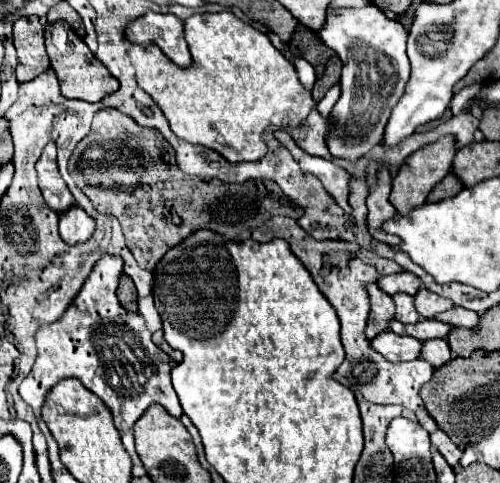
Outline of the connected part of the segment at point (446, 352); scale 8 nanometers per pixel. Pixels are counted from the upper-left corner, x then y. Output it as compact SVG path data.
M427 340L423 342L423 352L421 358L427 360L435 370L441 368L443 364L447 364L451 360L451 348L445 340Z

